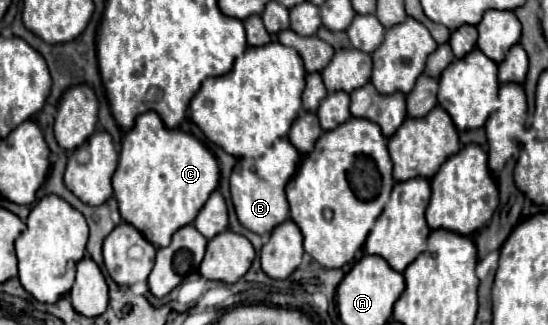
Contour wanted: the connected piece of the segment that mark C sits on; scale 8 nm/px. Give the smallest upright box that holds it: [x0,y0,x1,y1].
[113,112,219,248]

